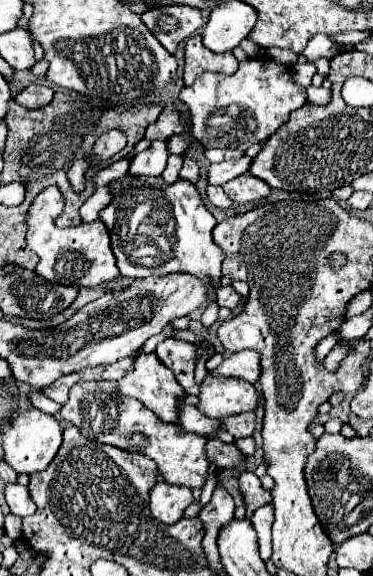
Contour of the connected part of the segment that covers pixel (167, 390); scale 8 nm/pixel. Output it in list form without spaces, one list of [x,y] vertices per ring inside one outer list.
[[[137,353],[133,357],[133,371],[129,371],[129,375],[125,375],[123,379],[117,381],[117,393],[125,395],[125,397],[139,399],[159,419],[163,419],[167,423],[177,423],[177,413],[179,413],[179,407],[181,407],[181,403],[177,399],[185,395],[183,389],[179,387],[179,383],[175,381],[173,373],[157,359],[155,353]]]

